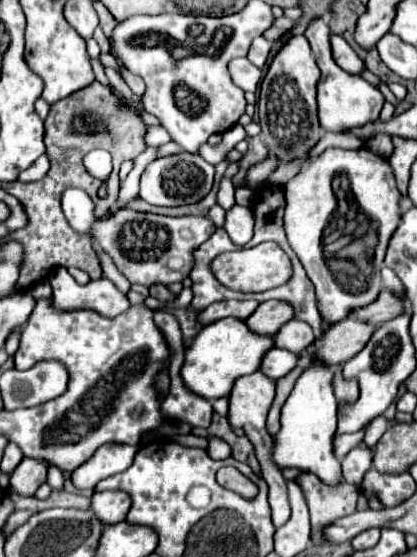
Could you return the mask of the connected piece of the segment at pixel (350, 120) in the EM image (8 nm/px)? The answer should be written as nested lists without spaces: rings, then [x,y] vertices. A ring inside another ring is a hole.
[[[317,18],[309,24],[307,32],[305,32],[305,38],[309,40],[311,44],[311,50],[313,50],[313,56],[315,56],[315,62],[321,70],[321,80],[319,80],[319,86],[317,86],[317,102],[319,102],[319,122],[325,130],[329,132],[347,132],[351,128],[359,128],[367,122],[375,122],[379,118],[379,112],[381,112],[381,106],[385,102],[383,94],[373,88],[369,82],[365,82],[361,76],[353,76],[353,74],[347,74],[343,72],[333,56],[331,56],[331,42],[329,42],[329,26],[325,24],[323,18]]]

